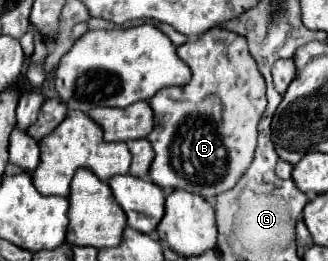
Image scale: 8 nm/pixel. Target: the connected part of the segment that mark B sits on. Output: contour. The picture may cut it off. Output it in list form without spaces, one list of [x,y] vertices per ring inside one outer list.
[[[212,28],[194,42],[178,46],[176,52],[190,66],[192,78],[186,86],[170,86],[158,90],[150,100],[154,110],[154,130],[150,132],[148,140],[156,152],[156,158],[150,166],[148,178],[164,192],[182,188],[204,198],[214,198],[216,194],[234,188],[234,184],[250,166],[256,148],[258,122],[266,108],[266,84],[256,68],[254,58],[248,52],[246,38],[238,36],[236,32]]]

